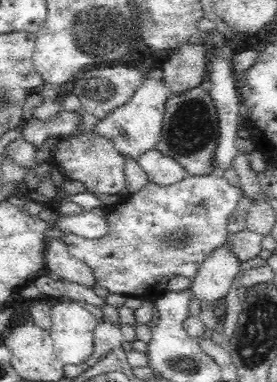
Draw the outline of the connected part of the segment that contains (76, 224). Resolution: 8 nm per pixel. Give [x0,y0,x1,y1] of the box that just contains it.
[53,207,109,239]

